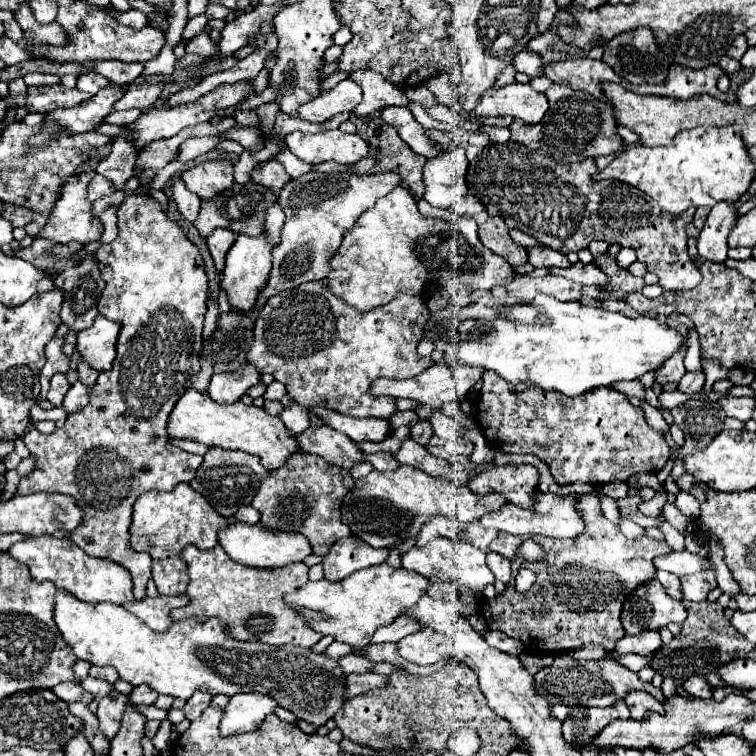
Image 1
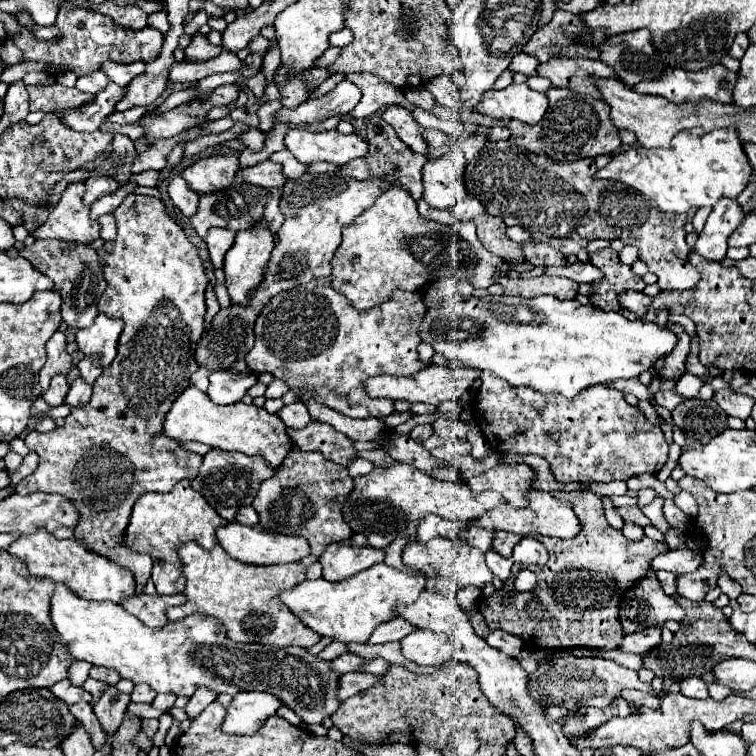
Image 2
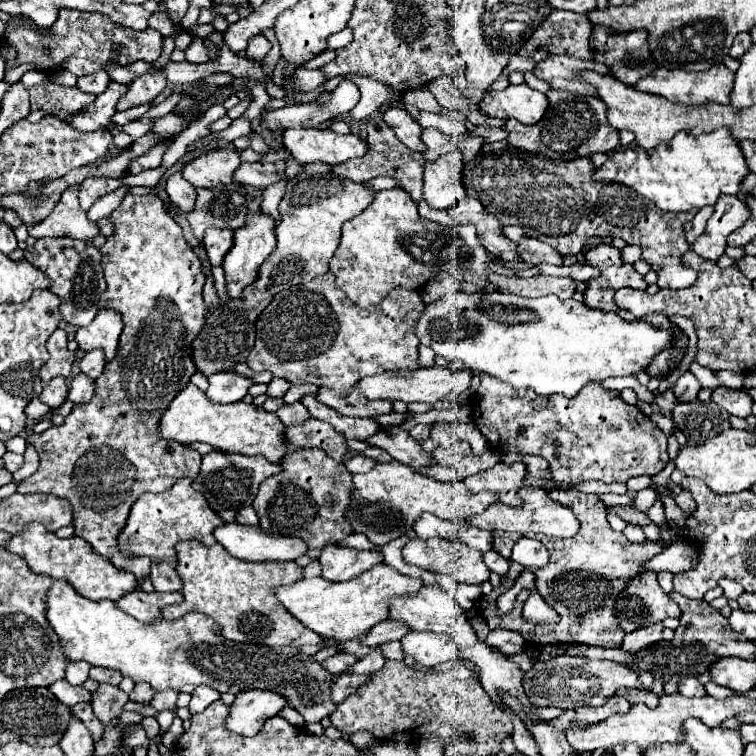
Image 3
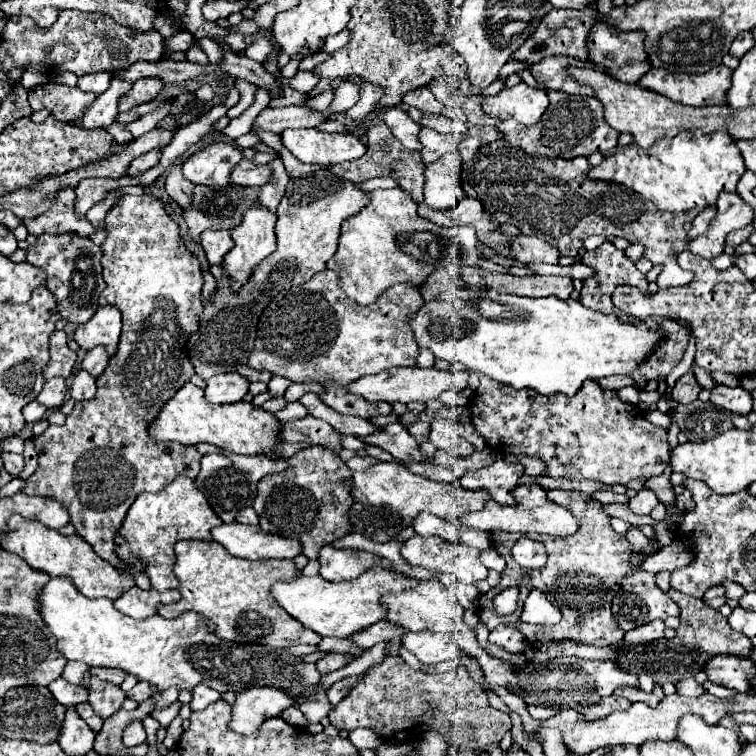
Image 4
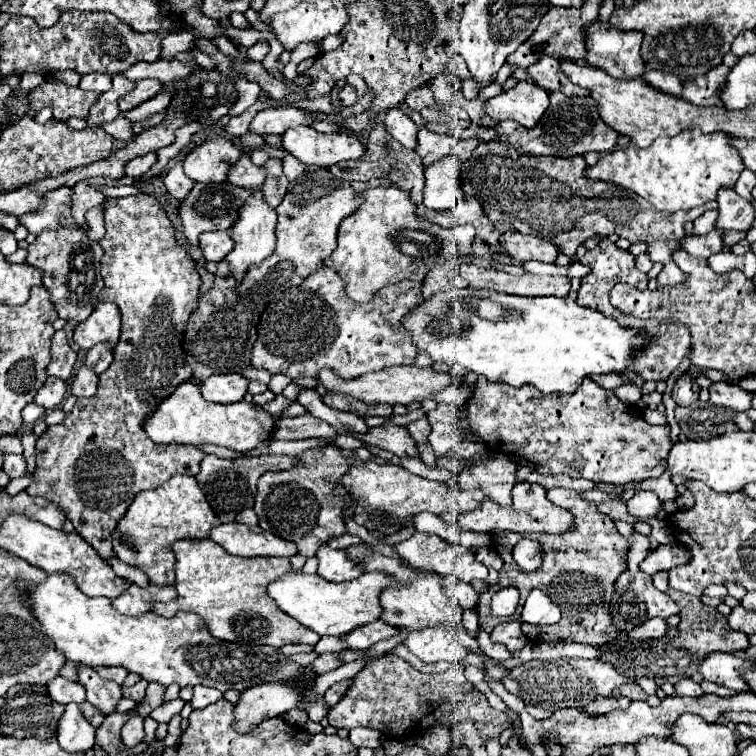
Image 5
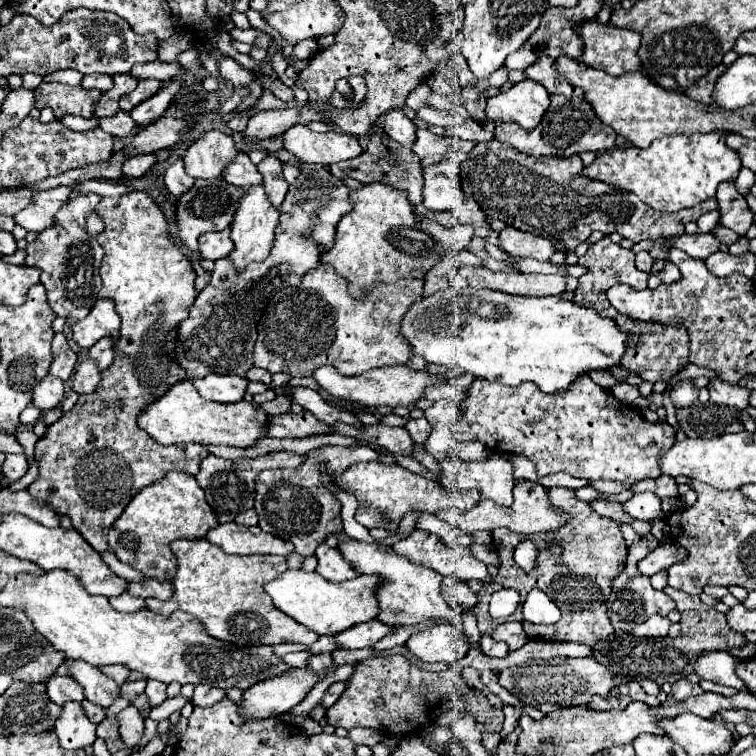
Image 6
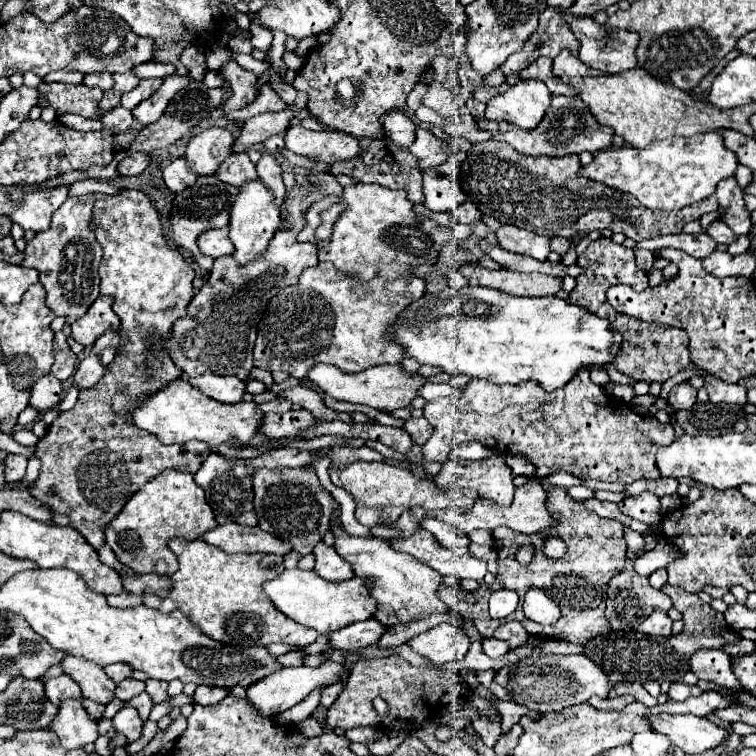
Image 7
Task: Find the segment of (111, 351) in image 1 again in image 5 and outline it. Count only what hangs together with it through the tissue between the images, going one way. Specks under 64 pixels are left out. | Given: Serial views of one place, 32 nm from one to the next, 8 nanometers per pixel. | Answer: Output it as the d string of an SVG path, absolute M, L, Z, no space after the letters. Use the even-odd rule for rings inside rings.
M98 302L88 320L76 324L74 342L82 350L90 350L100 340L108 340L112 346L120 336L120 312L114 302Z

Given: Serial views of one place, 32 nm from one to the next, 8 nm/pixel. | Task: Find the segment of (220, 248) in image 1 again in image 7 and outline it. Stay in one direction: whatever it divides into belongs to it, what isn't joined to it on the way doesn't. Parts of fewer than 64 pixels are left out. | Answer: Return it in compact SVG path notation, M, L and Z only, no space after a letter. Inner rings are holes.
M228 226L224 228L212 228L204 234L198 236L198 248L202 254L212 256L212 258L220 258L224 254L232 254L234 252L234 244L228 238Z

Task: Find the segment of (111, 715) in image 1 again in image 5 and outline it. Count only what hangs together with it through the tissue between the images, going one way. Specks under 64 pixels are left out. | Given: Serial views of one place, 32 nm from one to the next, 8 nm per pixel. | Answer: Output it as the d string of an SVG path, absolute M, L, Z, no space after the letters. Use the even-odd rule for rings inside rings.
M78 664L78 682L86 688L86 700L100 708L104 714L110 714L122 698L122 688L116 682L102 678L88 664Z

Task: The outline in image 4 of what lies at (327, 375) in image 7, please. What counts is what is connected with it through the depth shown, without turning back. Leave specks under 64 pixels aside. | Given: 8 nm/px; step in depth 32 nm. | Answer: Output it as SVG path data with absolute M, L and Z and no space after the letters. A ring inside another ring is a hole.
M414 366L414 368L388 368L388 370L382 370L378 374L362 376L358 380L350 382L346 386L346 390L350 394L356 394L356 396L368 400L368 402L388 402L388 404L402 402L402 404L410 404L414 400L428 402L428 400L434 400L444 390L464 390L466 386L468 386L468 372L452 374L448 370Z

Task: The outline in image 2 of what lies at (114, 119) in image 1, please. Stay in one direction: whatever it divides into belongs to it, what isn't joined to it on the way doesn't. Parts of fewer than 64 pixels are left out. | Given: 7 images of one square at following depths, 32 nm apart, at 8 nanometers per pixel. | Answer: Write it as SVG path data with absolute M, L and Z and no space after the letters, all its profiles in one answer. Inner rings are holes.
M140 106L140 108L132 108L132 110L126 110L126 112L114 112L114 114L110 116L110 122L132 124L132 122L138 122L146 112L148 112L148 108L144 108L144 106Z

